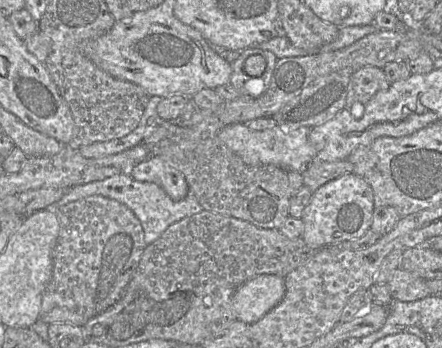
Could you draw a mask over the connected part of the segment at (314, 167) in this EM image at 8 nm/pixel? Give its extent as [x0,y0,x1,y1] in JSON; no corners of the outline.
[302,159,353,193]

